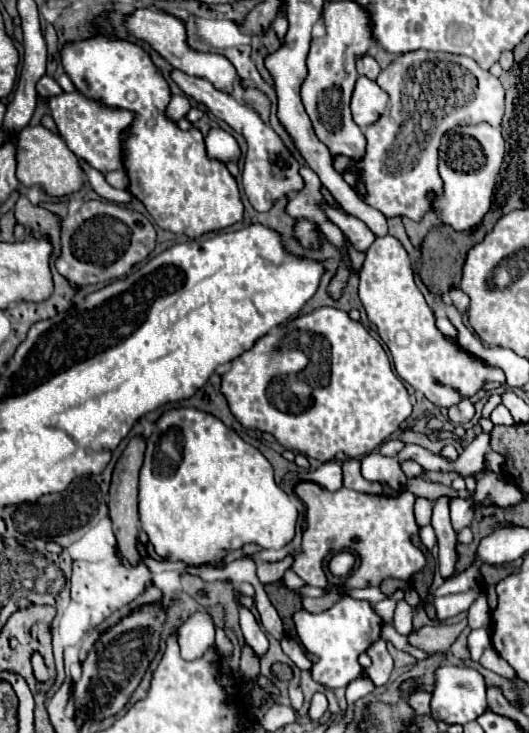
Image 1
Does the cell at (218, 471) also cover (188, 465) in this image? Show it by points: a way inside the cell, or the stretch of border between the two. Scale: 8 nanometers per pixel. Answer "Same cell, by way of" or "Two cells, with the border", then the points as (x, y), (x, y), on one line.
Same cell, by way of (205, 471)

